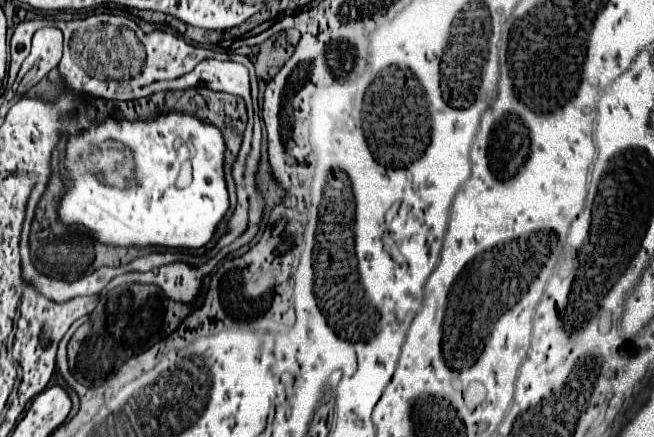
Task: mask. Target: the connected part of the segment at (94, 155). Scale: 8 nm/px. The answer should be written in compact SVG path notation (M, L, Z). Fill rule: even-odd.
M162 114L158 118L150 118L150 120L122 120L118 122L114 116L110 116L102 126L92 126L88 130L78 134L69 135L67 137L65 154L62 157L61 164L65 170L62 176L62 183L66 186L66 196L62 198L60 206L58 206L58 216L60 222L66 226L82 226L90 232L92 238L98 238L104 244L114 244L114 246L166 246L166 248L200 248L206 242L212 240L212 234L218 226L218 222L222 220L222 216L226 214L230 200L228 200L228 188L226 188L226 180L224 180L224 170L222 170L222 158L224 158L224 138L222 132L212 126L206 124L194 116L188 114ZM184 164L192 166L192 180L186 186L180 186L180 174L182 174L182 166Z

